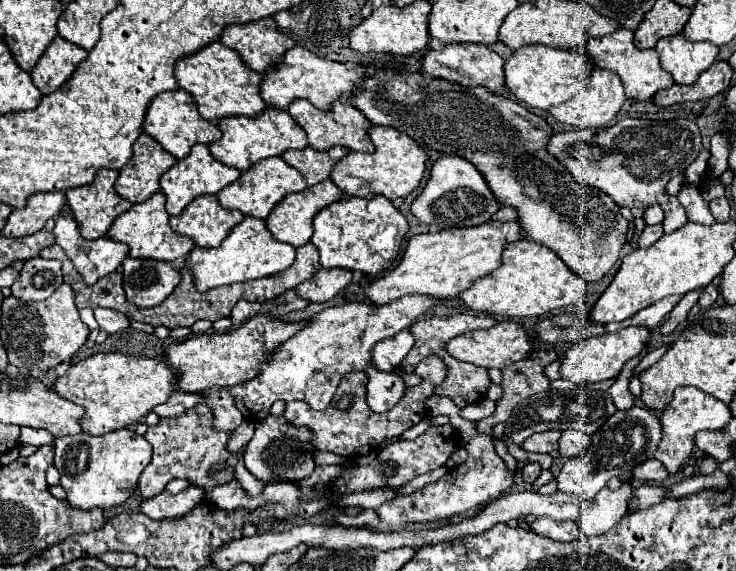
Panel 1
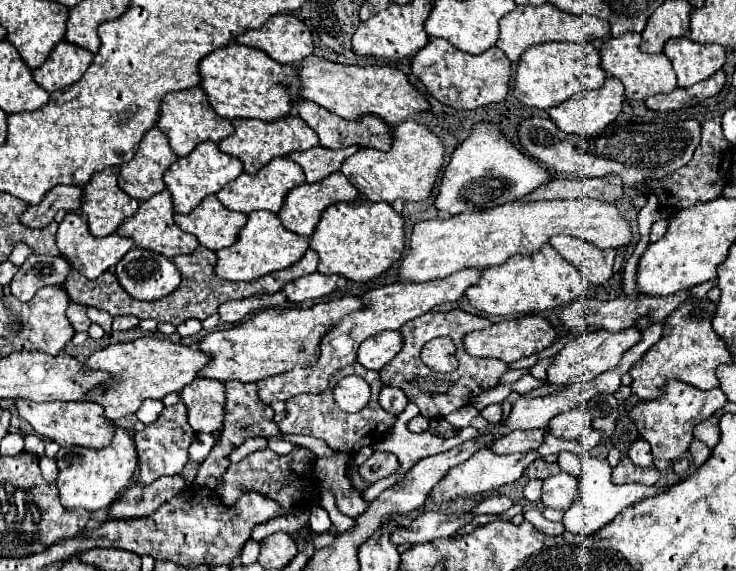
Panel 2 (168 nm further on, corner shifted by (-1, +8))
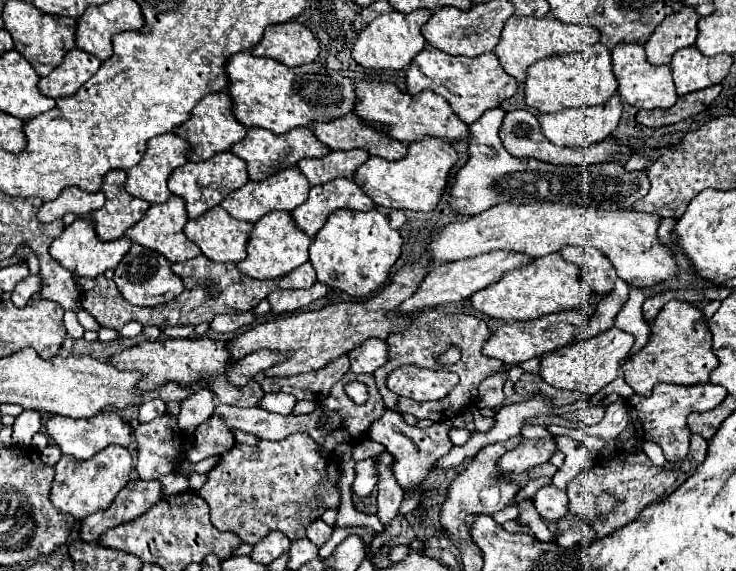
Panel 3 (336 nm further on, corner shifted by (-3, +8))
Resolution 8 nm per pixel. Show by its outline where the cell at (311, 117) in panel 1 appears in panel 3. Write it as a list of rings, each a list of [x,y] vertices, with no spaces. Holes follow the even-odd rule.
[[[348,114],[334,122],[316,122],[312,124],[312,132],[330,150],[362,148],[370,156],[380,156],[384,160],[400,160],[406,156],[406,144],[368,126],[356,114]]]

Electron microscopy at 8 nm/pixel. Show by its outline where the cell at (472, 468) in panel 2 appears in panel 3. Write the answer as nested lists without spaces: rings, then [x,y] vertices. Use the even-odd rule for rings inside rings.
[[[540,438],[540,440],[524,440],[518,448],[508,450],[498,466],[502,472],[506,474],[520,474],[526,472],[532,466],[544,464],[552,458],[552,454],[556,452],[556,442],[552,438]]]

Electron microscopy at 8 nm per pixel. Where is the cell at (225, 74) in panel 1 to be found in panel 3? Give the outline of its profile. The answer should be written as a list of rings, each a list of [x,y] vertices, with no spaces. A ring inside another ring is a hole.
[[[240,52],[226,62],[226,74],[236,120],[246,128],[264,128],[272,134],[284,134],[298,126],[312,126],[316,120],[330,122],[342,118],[354,112],[354,106],[358,104],[354,82],[340,72],[318,64],[290,68],[272,58],[256,58],[250,52]]]

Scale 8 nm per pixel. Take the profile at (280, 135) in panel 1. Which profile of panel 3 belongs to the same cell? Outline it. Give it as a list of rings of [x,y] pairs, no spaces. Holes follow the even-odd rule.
[[[252,128],[252,130],[248,130],[246,138],[242,142],[236,142],[230,150],[248,164],[248,176],[254,182],[262,182],[268,176],[280,172],[282,168],[292,168],[302,158],[324,158],[326,154],[330,154],[330,148],[324,146],[312,134],[310,128],[294,128],[294,130],[290,130],[286,134],[280,134],[280,136],[276,136],[276,134],[272,134],[264,128]]]

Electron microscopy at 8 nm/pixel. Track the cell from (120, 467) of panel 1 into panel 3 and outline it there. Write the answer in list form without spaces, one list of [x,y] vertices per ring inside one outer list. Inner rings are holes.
[[[108,446],[90,460],[78,460],[66,454],[60,458],[60,462],[54,468],[56,468],[56,476],[50,488],[50,502],[60,512],[66,512],[76,520],[82,520],[98,510],[106,510],[116,498],[118,490],[122,490],[128,484],[130,480],[128,476],[132,470],[132,456],[122,446]]]

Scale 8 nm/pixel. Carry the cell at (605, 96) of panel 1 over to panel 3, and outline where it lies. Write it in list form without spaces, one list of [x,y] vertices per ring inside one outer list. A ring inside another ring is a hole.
[[[614,96],[606,104],[594,106],[594,108],[568,108],[554,114],[538,114],[538,122],[540,122],[542,134],[556,146],[588,148],[596,142],[602,142],[614,132],[614,128],[618,126],[620,114],[622,114],[622,102],[618,100],[618,96]]]

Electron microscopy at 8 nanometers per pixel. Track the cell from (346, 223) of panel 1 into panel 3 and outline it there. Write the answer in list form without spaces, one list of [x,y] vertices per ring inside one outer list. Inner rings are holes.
[[[332,212],[310,246],[310,264],[318,274],[318,282],[342,290],[354,298],[366,298],[374,294],[388,278],[390,268],[402,252],[402,236],[390,228],[388,218],[378,212]]]

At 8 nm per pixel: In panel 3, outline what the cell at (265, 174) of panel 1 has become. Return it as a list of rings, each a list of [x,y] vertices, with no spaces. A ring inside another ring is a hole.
[[[286,168],[286,170],[280,170],[278,174],[266,178],[264,182],[248,182],[244,184],[242,188],[238,188],[236,192],[228,194],[224,200],[222,200],[222,208],[232,216],[232,218],[238,218],[238,220],[244,220],[244,222],[258,222],[264,214],[272,212],[272,210],[286,210],[286,212],[292,212],[296,206],[300,206],[306,198],[308,198],[308,192],[310,192],[310,184],[308,180],[304,178],[304,174],[300,174],[300,170],[296,168]]]

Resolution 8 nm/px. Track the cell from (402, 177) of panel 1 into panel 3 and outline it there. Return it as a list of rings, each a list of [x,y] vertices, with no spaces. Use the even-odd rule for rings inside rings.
[[[424,138],[408,144],[408,154],[402,160],[390,162],[378,156],[370,156],[354,174],[358,186],[380,208],[400,208],[414,212],[432,212],[446,190],[452,166],[458,162],[458,154],[448,140]]]

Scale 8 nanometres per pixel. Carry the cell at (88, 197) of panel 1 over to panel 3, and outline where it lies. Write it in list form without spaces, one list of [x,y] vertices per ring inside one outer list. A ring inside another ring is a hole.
[[[112,170],[104,176],[102,192],[106,194],[106,204],[100,210],[92,212],[96,234],[104,242],[124,236],[124,232],[136,222],[140,222],[144,212],[150,208],[148,202],[130,196],[124,184],[124,170]]]

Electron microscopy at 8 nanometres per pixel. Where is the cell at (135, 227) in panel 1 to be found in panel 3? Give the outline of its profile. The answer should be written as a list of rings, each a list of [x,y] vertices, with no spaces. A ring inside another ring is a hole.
[[[170,196],[168,202],[150,206],[146,210],[144,218],[138,224],[134,224],[132,228],[126,230],[126,236],[140,246],[146,246],[150,250],[160,252],[162,256],[166,256],[168,262],[184,262],[184,260],[192,260],[192,258],[202,254],[200,248],[184,236],[184,224],[186,222],[188,222],[188,214],[186,214],[184,200],[180,196]]]

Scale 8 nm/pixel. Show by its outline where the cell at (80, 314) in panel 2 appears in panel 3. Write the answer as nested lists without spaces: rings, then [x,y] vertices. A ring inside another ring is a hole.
[[[66,312],[64,314],[64,326],[66,326],[66,332],[68,332],[68,336],[70,338],[82,338],[82,334],[84,334],[84,328],[80,326],[80,322],[76,320],[76,314],[74,312]]]

